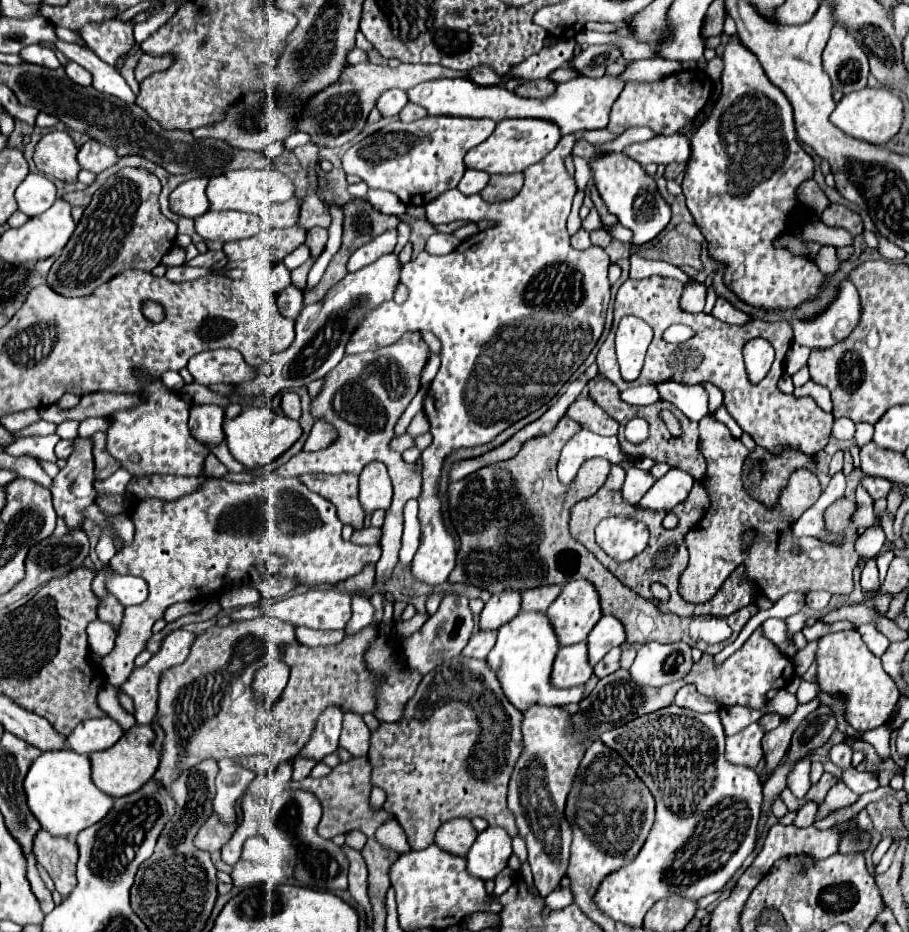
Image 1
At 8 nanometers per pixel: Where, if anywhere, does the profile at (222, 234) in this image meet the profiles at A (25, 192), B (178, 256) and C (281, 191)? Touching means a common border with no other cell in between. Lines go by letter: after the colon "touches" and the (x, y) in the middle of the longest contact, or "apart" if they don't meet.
A: apart
B: apart
C: touches (231, 209)

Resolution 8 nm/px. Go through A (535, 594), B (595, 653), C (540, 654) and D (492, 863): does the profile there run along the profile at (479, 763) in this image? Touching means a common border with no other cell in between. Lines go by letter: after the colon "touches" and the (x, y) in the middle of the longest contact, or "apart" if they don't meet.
A: apart
B: apart
C: touches (501, 687)
D: touches (501, 827)

